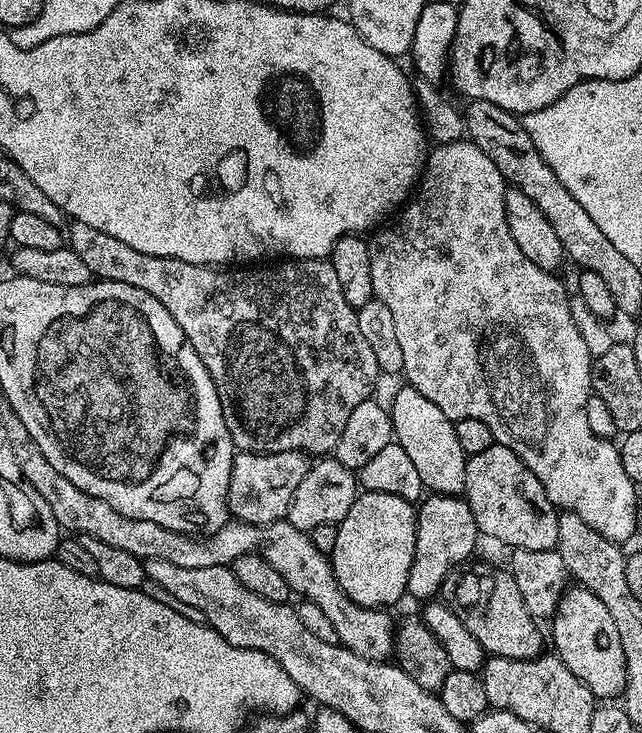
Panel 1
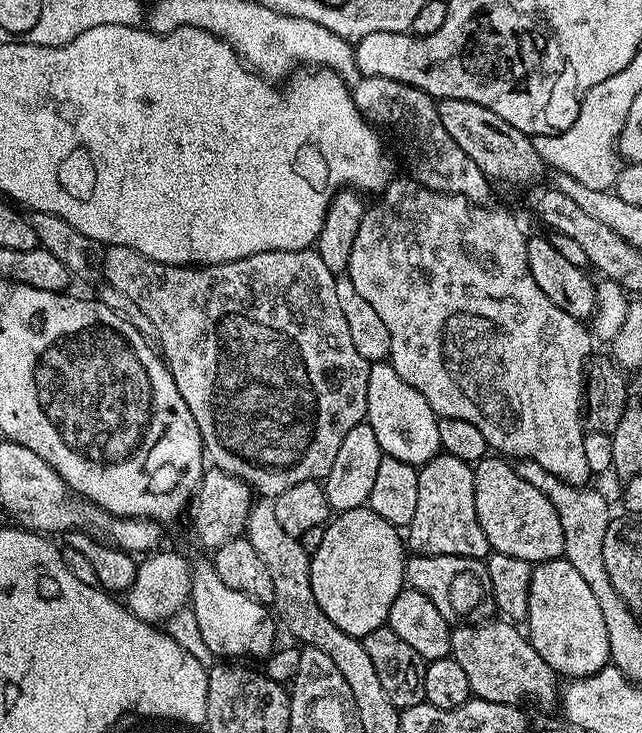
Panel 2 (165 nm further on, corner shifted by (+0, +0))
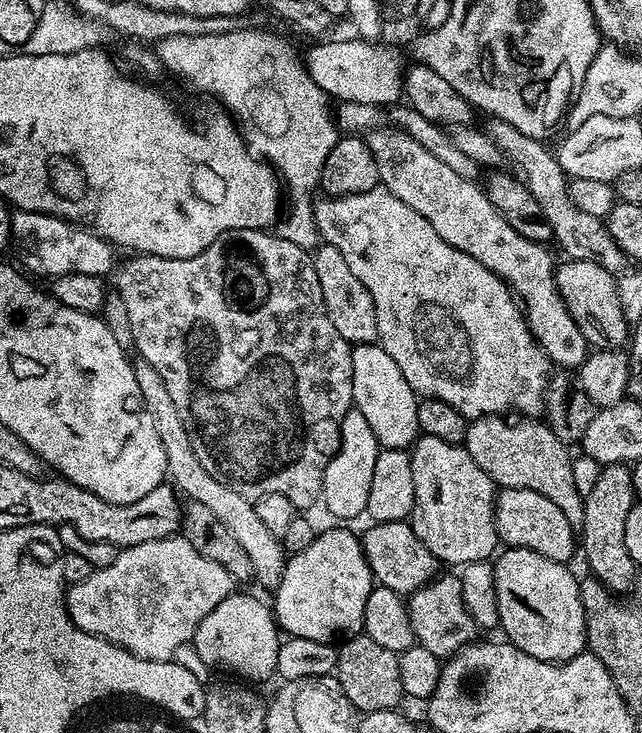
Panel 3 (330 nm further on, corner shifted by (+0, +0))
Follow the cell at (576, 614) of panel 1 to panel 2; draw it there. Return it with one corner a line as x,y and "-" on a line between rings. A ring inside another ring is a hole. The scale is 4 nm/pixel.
566,559
543,560
533,567
526,635
528,643
534,646
534,650
538,650
538,654
542,654
546,666
550,666
561,677
593,676
598,670
609,667
610,638
606,638
606,621
602,618
598,598
594,598
594,590
590,590
586,578
582,578
582,574
578,574
578,570
574,570
574,566
570,566

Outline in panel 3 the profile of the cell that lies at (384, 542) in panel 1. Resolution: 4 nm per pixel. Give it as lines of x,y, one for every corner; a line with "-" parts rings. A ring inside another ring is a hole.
336,526
321,531
306,546
306,550
291,553
287,557
284,573
278,586
274,589
276,604
274,615
281,633
298,638
314,638
314,642
343,641
345,638
363,633
364,615
366,614
366,598
370,598
374,587
372,571
366,562
364,545
361,537
351,532
351,527

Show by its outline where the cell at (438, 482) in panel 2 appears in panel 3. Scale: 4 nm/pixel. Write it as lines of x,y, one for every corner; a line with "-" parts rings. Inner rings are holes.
421,435
412,445
410,455
414,470
414,510
410,523
422,546
426,546
426,550
430,550
430,554
434,554
441,565
463,566
488,560
498,548
496,534
498,489
486,474
486,470
482,470
482,466
478,466
478,462
474,462
474,458
470,458
470,454
461,445
442,442
442,438
433,436

